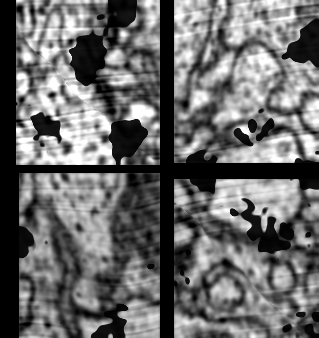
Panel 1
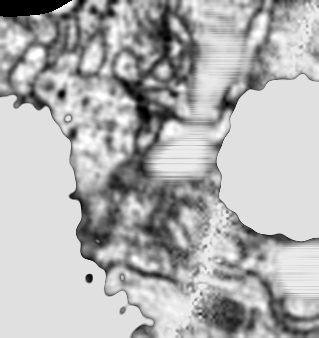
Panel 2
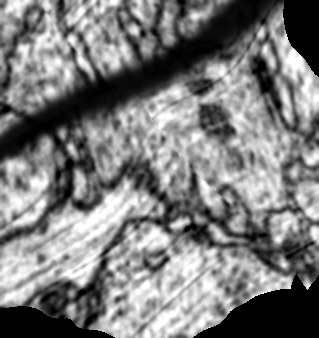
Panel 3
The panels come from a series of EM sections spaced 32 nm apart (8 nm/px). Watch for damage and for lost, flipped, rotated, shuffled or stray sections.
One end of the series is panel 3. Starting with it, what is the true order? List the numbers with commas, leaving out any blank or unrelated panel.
3, 2, 1

